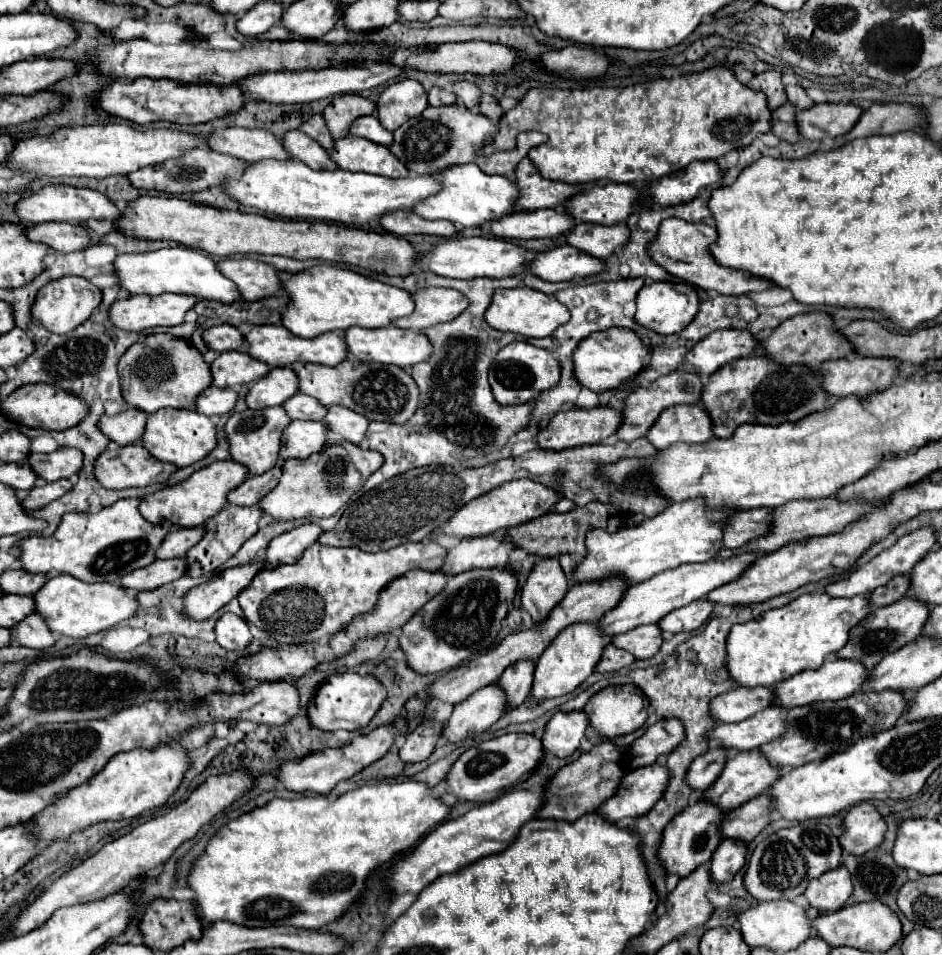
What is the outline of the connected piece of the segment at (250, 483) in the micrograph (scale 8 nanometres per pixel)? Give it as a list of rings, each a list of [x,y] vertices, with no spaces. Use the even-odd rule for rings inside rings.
[[[269,469],[263,475],[253,475],[245,483],[241,483],[237,489],[233,489],[227,495],[229,503],[235,505],[257,505],[279,481],[279,475],[275,473],[277,469]]]

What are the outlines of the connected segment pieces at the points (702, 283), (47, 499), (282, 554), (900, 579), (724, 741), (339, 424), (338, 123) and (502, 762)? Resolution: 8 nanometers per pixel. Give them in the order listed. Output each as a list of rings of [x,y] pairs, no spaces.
[[[665,219],[659,227],[657,239],[649,247],[649,255],[655,263],[665,267],[669,273],[681,277],[683,281],[699,287],[699,289],[713,289],[721,295],[747,295],[751,291],[765,291],[769,287],[775,287],[773,281],[755,277],[749,271],[729,269],[717,263],[717,259],[711,255],[709,247],[717,241],[717,229],[705,223],[687,223],[683,219]]]
[[[59,479],[55,483],[43,483],[41,487],[33,487],[29,497],[23,499],[23,507],[27,511],[35,511],[41,509],[45,505],[49,505],[51,501],[55,501],[57,497],[63,497],[65,493],[69,493],[69,489],[73,489],[73,483],[69,479]]]
[[[309,521],[309,523],[303,523],[303,525],[283,533],[283,535],[275,537],[269,543],[269,549],[265,553],[267,567],[271,567],[271,565],[285,565],[285,563],[297,561],[303,555],[303,551],[307,547],[311,547],[321,535],[323,535],[321,525]]]
[[[895,575],[887,585],[875,589],[869,597],[869,603],[873,607],[885,607],[885,605],[891,605],[895,601],[899,601],[903,595],[905,595],[905,585],[909,583],[907,575]]]
[[[767,707],[761,713],[755,713],[753,717],[731,723],[731,725],[715,725],[705,739],[711,747],[723,747],[723,749],[735,749],[735,751],[751,751],[757,749],[763,743],[773,741],[773,737],[781,735],[781,729],[785,729],[785,709]]]
[[[331,405],[329,413],[325,417],[325,423],[329,429],[337,435],[341,435],[345,441],[351,443],[361,443],[367,439],[367,427],[369,419],[365,419],[359,413],[353,413],[341,405]]]
[[[339,95],[331,101],[331,105],[323,111],[325,123],[335,139],[343,139],[349,135],[349,127],[357,117],[375,115],[377,105],[371,99],[361,95]]]
[[[507,733],[489,741],[483,741],[471,749],[467,749],[453,763],[449,773],[445,775],[447,793],[453,793],[459,801],[473,803],[489,803],[517,785],[525,775],[529,775],[543,759],[541,743],[537,737],[527,733]]]

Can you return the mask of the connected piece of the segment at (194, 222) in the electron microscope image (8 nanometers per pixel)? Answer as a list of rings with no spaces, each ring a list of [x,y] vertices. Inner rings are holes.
[[[139,197],[123,209],[121,221],[115,221],[117,231],[139,239],[167,239],[181,245],[203,249],[209,255],[283,255],[293,259],[323,259],[333,263],[347,263],[365,267],[375,273],[399,275],[413,273],[419,249],[415,249],[407,239],[395,237],[391,233],[371,233],[355,227],[345,227],[337,223],[309,223],[309,221],[285,221],[269,219],[255,213],[223,211],[207,205],[189,203],[183,199],[165,197]]]

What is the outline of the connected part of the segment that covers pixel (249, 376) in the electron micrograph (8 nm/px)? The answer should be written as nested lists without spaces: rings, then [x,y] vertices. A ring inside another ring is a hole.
[[[223,351],[213,363],[213,385],[217,387],[235,387],[249,381],[257,381],[269,373],[269,367],[263,361],[253,359],[243,351]]]

